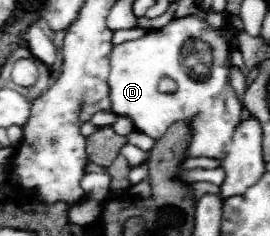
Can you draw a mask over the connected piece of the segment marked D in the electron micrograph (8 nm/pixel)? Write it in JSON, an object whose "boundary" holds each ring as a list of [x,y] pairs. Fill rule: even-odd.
{"boundary":[[[198,16],[176,18],[166,24],[160,32],[146,34],[138,40],[122,42],[112,50],[112,70],[108,78],[112,108],[116,114],[126,114],[132,118],[134,126],[154,140],[158,140],[166,128],[182,118],[192,120],[194,140],[190,144],[190,156],[206,156],[222,160],[232,144],[232,132],[240,122],[240,100],[230,86],[228,68],[228,36],[226,32],[216,32],[208,26],[208,22],[200,20]],[[188,40],[202,40],[210,46],[214,54],[214,66],[208,66],[208,74],[192,76],[188,74],[182,62],[182,46]],[[168,76],[176,80],[178,90],[176,94],[162,94],[158,92],[158,82]]]}

